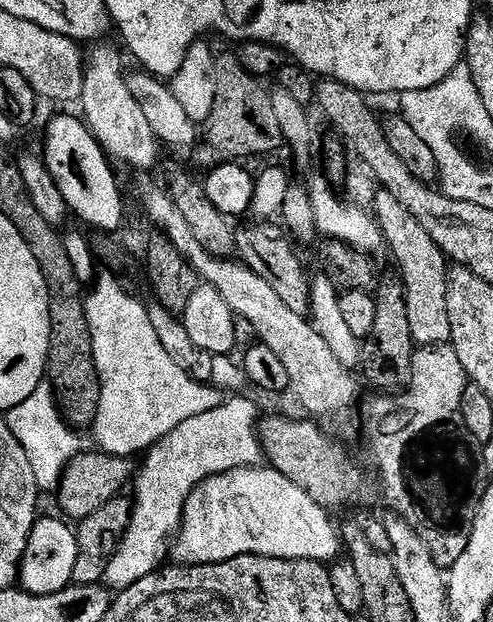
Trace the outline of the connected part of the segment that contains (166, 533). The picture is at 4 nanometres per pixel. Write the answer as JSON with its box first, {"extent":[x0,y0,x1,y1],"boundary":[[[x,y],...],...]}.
{"extent":[105,394,263,593],"boundary":[[[242,394],[231,395],[223,399],[216,410],[208,410],[205,414],[196,414],[196,418],[188,418],[188,422],[180,422],[172,434],[153,444],[145,453],[143,460],[146,461],[142,468],[140,464],[132,484],[134,513],[112,562],[108,562],[105,587],[115,593],[123,592],[167,563],[172,541],[182,527],[184,506],[196,486],[204,483],[209,476],[219,476],[237,468],[253,468],[263,463],[262,442],[258,438],[258,408],[244,397]]]}

